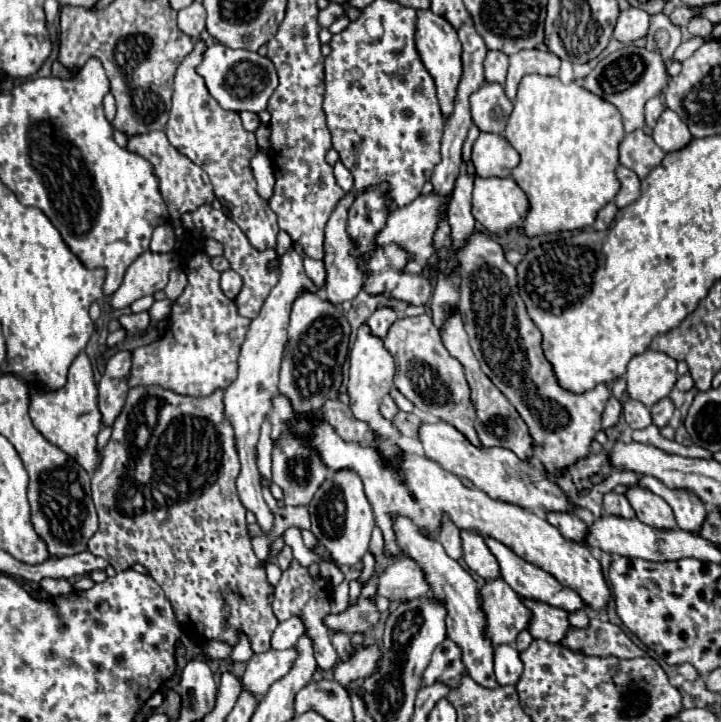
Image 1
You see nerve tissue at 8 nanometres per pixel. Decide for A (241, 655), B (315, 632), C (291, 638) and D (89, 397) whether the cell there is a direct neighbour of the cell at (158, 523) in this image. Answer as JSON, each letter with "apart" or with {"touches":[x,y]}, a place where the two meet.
{"A":{"touches":[248,641]},"B":{"touches":[271,605]},"C":{"touches":[271,635]},"D":{"touches":[98,463]}}

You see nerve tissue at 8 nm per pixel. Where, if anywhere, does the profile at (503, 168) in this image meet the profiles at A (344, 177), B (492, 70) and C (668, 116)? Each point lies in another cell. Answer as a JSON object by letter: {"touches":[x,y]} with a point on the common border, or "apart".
{"A":"apart","B":"apart","C":"apart"}

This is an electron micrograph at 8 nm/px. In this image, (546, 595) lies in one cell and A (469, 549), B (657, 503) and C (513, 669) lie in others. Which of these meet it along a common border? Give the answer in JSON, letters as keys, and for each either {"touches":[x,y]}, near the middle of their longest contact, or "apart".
{"A":{"touches":[492,555]},"B":"apart","C":"apart"}

